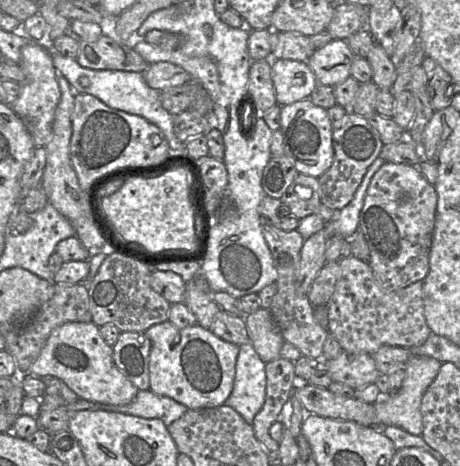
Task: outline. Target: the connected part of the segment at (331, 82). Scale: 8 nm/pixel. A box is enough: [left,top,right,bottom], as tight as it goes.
[306,39,354,87]

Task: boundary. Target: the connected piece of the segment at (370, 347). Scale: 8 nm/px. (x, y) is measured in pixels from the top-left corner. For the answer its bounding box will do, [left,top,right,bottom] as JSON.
[327,255,432,355]

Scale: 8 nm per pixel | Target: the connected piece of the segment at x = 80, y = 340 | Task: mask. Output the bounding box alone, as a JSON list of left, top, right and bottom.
[27,321,138,405]

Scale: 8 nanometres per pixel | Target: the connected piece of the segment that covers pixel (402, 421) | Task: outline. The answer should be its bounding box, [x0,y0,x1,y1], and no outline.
[374,355,442,435]

